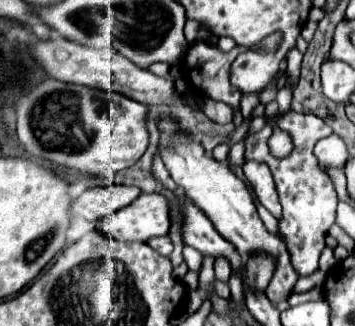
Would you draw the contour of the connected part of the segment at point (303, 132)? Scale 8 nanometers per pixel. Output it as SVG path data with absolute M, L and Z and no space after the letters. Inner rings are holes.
M284 112L280 116L274 118L274 122L290 132L292 140L294 140L294 150L290 156L276 160L274 156L270 156L268 152L268 138L272 134L272 126L270 122L264 124L262 130L246 136L244 146L244 158L246 160L256 160L256 162L264 162L270 166L270 172L274 176L274 184L278 190L278 198L282 204L282 220L280 224L280 232L284 236L284 242L288 246L288 252L292 256L292 266L296 268L296 272L300 276L308 276L318 268L318 258L322 248L326 246L324 238L328 228L334 224L334 216L336 216L336 204L338 204L338 196L334 190L334 184L330 180L328 174L324 174L318 168L316 156L312 154L312 148L318 140L326 138L332 134L332 128L326 126L318 116L314 114L296 114L296 112Z

